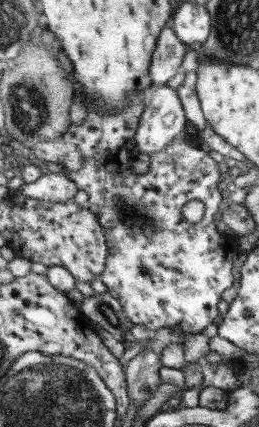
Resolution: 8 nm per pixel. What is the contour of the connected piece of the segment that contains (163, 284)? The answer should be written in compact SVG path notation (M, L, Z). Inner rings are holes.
M141 90L134 95L131 104L119 110L117 114L107 114L107 108L87 106L86 117L79 126L72 125L67 133L53 141L39 141L29 146L38 160L45 164L60 164L61 173L75 181L78 189L89 196L88 209L98 215L109 246L106 271L101 275L101 281L107 287L107 292L119 299L128 319L135 325L144 325L150 332L173 326L179 326L185 334L201 332L219 317L219 303L223 299L223 293L233 286L238 277L233 270L233 259L240 254L235 239L225 238L215 225L215 213L221 208L219 203L224 199L219 185L224 168L200 149L200 139L197 135L193 135L189 140L179 135L166 149L151 156L150 168L144 175L135 173L133 167L129 167L127 171L111 169L117 159L117 155L113 155L113 143L119 143L119 151L127 147L136 156L141 153L133 137L137 136L139 120L148 99ZM193 200L205 203L206 211L200 222L187 223L183 219L181 209L187 201Z

